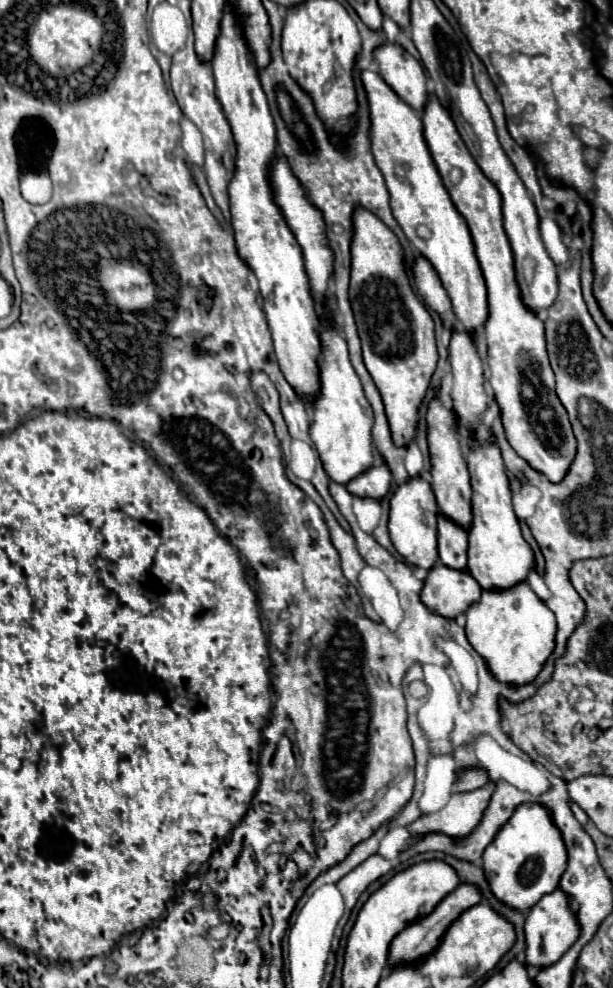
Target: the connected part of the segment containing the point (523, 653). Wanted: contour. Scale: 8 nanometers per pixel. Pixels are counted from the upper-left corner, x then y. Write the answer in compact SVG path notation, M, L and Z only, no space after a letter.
M526 582L504 590L482 590L482 598L466 610L466 618L468 642L502 682L512 682L516 686L532 682L554 650L554 614Z

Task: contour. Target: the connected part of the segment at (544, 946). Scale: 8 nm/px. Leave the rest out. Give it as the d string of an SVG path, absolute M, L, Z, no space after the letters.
M554 890L552 894L546 894L536 906L528 910L524 936L526 936L526 950L522 962L528 968L546 968L556 964L566 952L566 948L574 944L574 940L578 938L578 920L572 914L568 906L568 896L562 890Z

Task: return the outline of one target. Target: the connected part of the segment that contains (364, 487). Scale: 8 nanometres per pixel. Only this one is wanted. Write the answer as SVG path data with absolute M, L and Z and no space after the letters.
M386 462L374 464L368 470L364 470L360 476L352 478L346 488L350 494L354 496L366 496L366 498L376 498L380 500L382 496L386 496L390 492L390 468Z

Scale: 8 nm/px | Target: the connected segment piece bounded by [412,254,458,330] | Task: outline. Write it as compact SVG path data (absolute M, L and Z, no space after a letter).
M416 254L414 262L412 262L412 274L414 274L414 282L416 282L418 294L422 296L424 304L440 316L440 320L446 328L458 330L458 322L452 312L450 296L448 296L446 288L442 288L442 280L438 280L434 266L422 254Z

